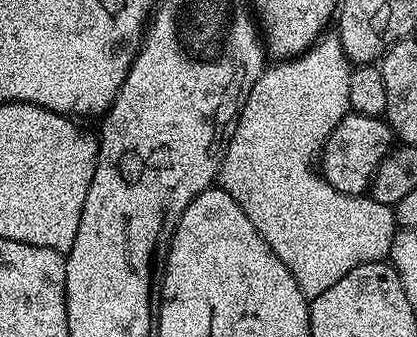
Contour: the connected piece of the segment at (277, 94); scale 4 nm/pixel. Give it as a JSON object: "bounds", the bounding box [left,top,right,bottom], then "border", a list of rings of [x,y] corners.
{"bounds":[218,35,398,298],"border":[[[321,35],[320,39],[311,44],[301,56],[293,56],[283,62],[273,63],[273,68],[272,65],[265,67],[258,82],[254,82],[248,100],[245,102],[243,110],[240,111],[238,126],[234,130],[234,134],[230,138],[230,146],[222,158],[218,177],[219,187],[223,188],[226,194],[230,194],[230,198],[234,198],[234,202],[238,202],[238,206],[242,206],[246,218],[250,218],[250,222],[254,222],[254,230],[258,230],[258,234],[262,234],[262,238],[270,246],[270,250],[274,250],[274,254],[278,254],[278,258],[282,258],[282,266],[286,266],[286,270],[290,270],[290,274],[294,274],[294,282],[298,282],[302,294],[309,298],[330,290],[330,286],[334,286],[334,282],[346,278],[346,274],[350,274],[350,270],[354,270],[358,266],[379,260],[387,261],[391,254],[391,243],[394,242],[398,231],[395,211],[389,205],[371,199],[367,195],[351,196],[334,190],[334,186],[325,182],[314,167],[318,160],[318,154],[324,151],[328,135],[350,111],[350,74],[352,73],[350,61],[342,50],[339,35],[328,35]]]}

